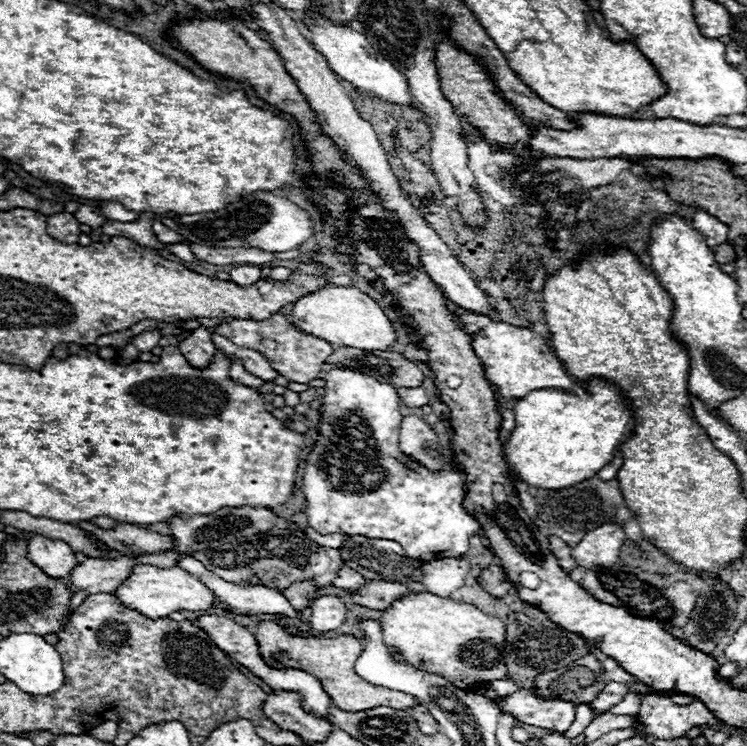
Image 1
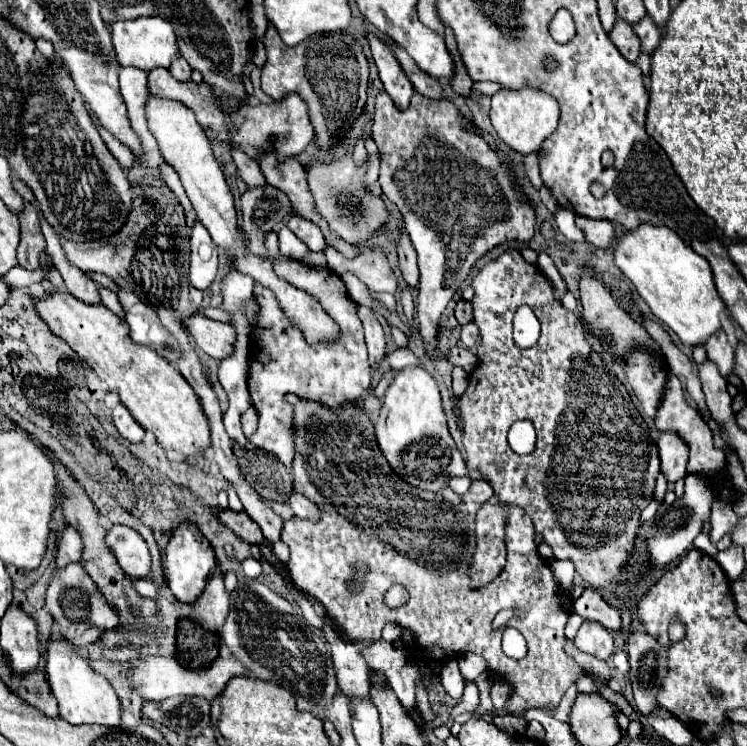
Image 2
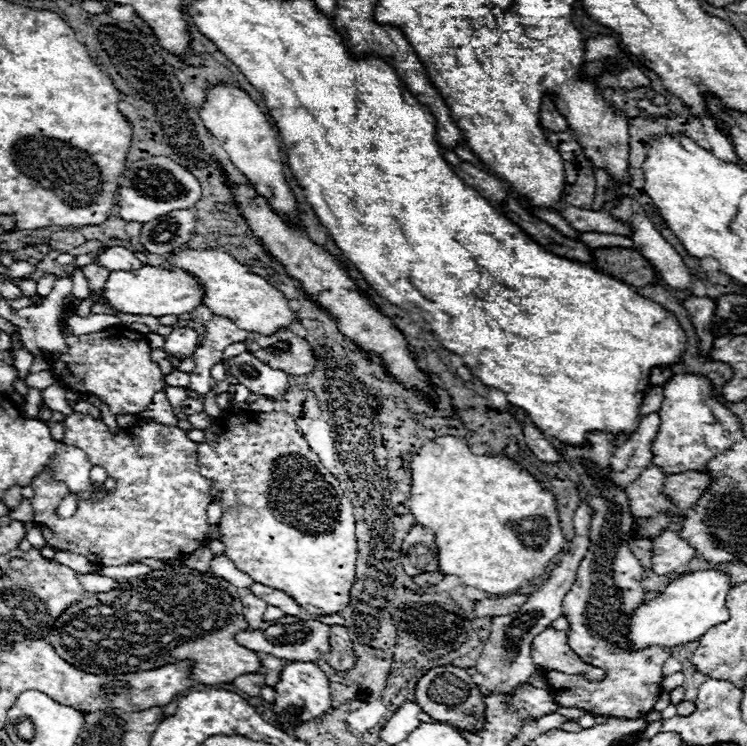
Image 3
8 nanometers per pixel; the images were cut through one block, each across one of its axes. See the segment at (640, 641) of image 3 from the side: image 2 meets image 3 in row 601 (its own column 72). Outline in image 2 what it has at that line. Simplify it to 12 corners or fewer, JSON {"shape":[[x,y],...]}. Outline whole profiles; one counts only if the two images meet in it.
{"shape":[[66,640],[48,644],[46,676],[70,724],[122,726],[110,682]]}

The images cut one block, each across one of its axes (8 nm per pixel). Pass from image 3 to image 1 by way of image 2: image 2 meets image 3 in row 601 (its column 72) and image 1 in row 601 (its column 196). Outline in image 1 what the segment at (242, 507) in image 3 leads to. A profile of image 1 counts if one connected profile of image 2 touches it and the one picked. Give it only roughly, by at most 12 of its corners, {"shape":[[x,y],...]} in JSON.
{"shape":[[414,592],[382,616],[404,662],[458,688],[508,680],[506,624]]}

